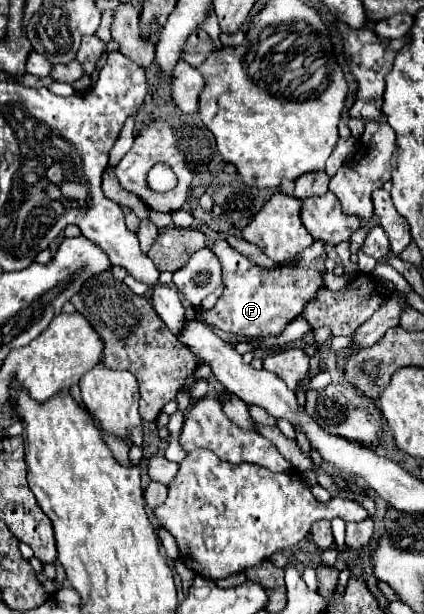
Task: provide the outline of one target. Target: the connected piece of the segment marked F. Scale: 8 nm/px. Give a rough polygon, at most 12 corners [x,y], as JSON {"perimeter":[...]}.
{"perimeter":[[217,240],[225,290],[201,318],[277,336],[323,284],[323,242],[261,268]]}

